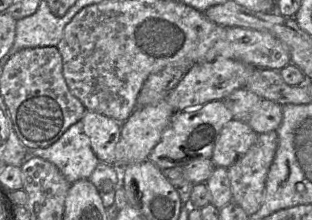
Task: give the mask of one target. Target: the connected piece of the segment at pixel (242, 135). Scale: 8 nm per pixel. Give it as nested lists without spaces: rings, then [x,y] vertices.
[[[232,119],[220,131],[211,160],[216,167],[228,168],[255,143],[258,134],[243,121]]]

